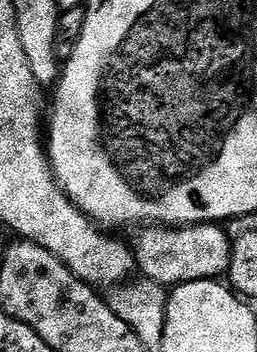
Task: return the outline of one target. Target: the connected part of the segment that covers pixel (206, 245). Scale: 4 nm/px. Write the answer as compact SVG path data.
M193 223L190 227L173 229L167 225L152 225L137 237L134 254L139 274L165 289L199 279L219 280L232 260L228 232L215 223Z

